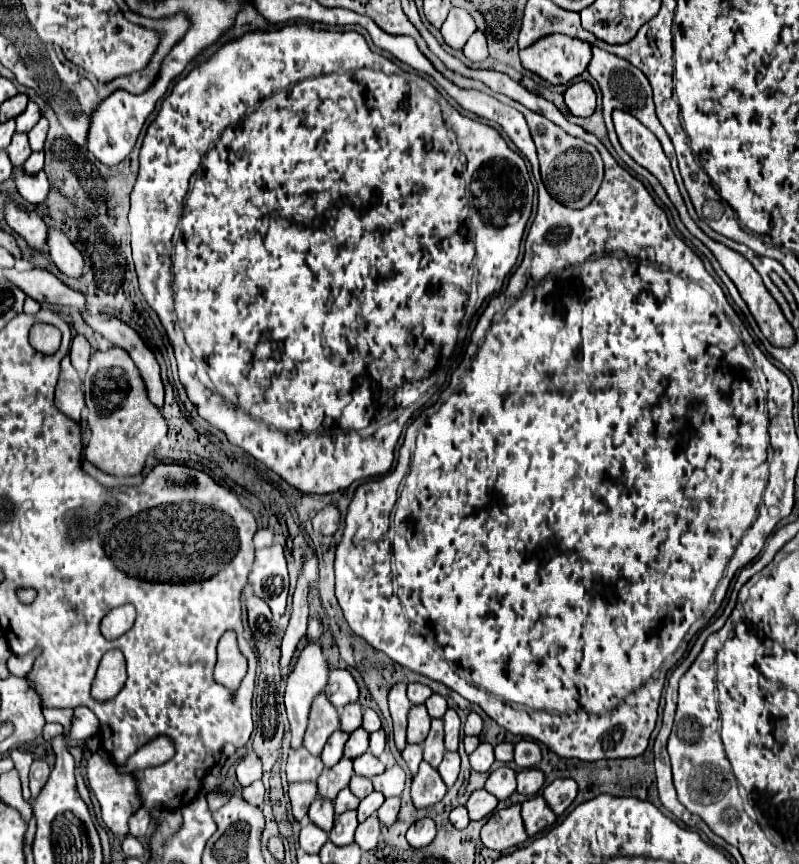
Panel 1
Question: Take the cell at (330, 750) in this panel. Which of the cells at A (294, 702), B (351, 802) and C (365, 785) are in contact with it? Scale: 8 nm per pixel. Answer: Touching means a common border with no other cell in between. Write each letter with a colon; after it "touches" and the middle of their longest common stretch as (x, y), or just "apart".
A: apart
B: apart
C: apart

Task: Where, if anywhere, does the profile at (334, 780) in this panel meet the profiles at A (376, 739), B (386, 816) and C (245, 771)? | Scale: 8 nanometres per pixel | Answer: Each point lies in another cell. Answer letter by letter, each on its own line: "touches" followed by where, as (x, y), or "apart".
A: apart
B: apart
C: apart

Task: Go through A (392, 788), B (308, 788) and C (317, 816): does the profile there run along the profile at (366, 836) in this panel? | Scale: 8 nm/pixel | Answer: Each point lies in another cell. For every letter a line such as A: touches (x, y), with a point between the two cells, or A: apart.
A: apart
B: apart
C: apart

